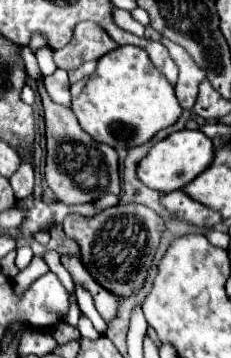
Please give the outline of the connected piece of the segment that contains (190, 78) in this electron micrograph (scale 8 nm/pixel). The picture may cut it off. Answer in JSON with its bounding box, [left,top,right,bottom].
[162,37,206,109]

